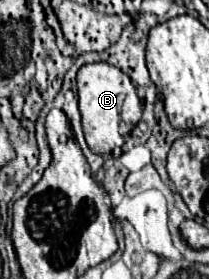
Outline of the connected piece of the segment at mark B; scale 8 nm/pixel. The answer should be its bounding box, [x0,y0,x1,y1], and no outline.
[77,63,143,155]

